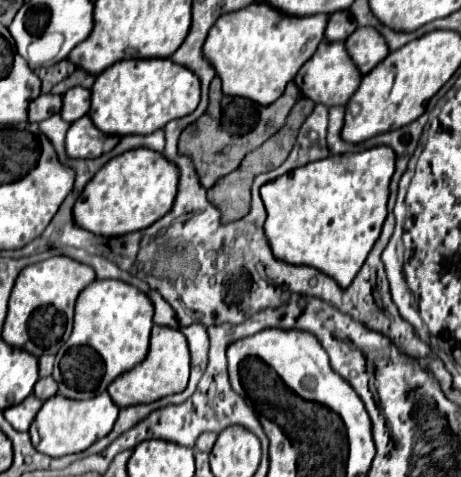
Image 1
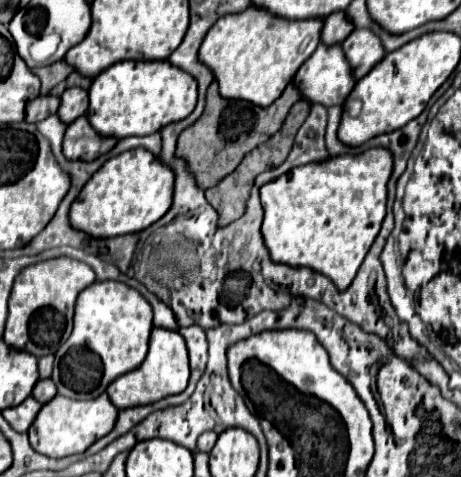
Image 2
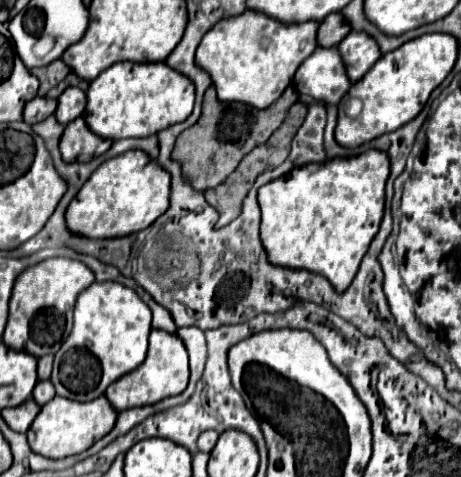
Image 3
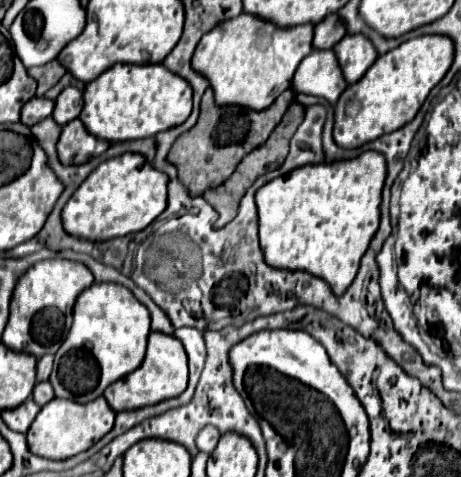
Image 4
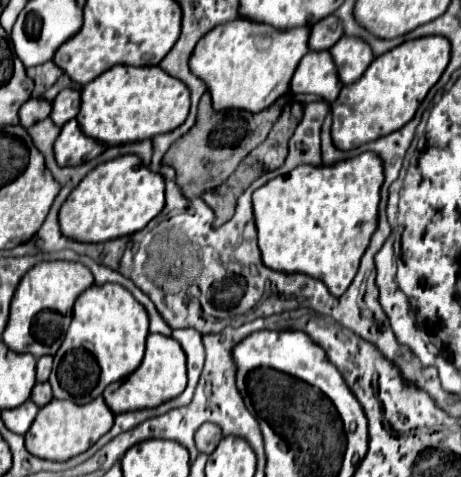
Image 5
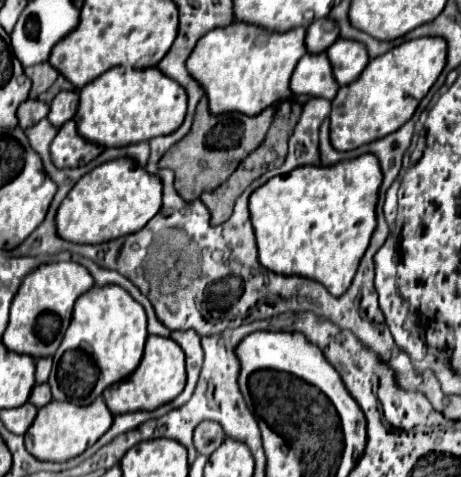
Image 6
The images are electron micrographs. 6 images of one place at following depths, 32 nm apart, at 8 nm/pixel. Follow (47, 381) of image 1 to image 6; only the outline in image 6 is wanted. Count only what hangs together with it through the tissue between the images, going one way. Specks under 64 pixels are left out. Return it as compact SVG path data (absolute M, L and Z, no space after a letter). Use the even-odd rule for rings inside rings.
M36 384L36 386L32 388L30 402L36 404L36 408L46 406L50 400L52 400L52 394L50 394L50 386L48 386L48 384Z

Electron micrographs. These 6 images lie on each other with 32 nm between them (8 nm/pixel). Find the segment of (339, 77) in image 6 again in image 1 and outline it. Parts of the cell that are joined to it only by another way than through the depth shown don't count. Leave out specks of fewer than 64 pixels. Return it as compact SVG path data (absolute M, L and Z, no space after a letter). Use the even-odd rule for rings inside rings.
M370 26L358 28L352 36L348 36L346 46L348 54L352 56L362 74L368 74L376 64L380 64L390 54L386 38Z

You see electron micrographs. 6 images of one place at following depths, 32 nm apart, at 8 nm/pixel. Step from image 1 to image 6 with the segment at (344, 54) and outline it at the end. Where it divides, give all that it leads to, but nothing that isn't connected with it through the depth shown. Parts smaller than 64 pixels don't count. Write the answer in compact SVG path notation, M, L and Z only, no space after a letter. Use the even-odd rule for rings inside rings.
M324 52L304 54L290 80L290 90L294 94L310 94L326 100L334 100L338 88L330 58Z

